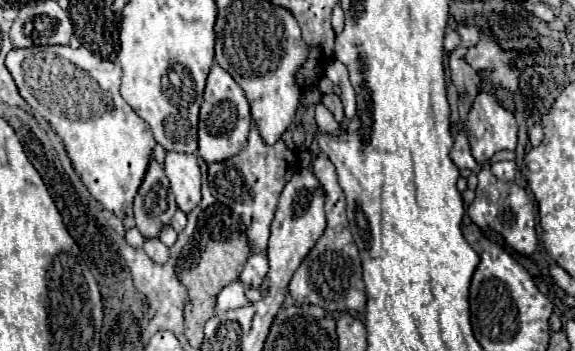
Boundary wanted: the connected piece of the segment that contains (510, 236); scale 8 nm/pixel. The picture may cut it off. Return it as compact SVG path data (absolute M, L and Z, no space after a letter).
M480 171L477 178L476 200L468 208L468 216L472 218L472 222L478 224L480 228L492 228L500 232L510 248L514 248L524 256L530 256L538 246L538 238L534 230L534 224L536 224L534 208L524 188L516 186L514 182L500 182L494 178L492 172Z

